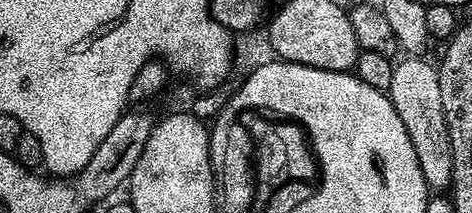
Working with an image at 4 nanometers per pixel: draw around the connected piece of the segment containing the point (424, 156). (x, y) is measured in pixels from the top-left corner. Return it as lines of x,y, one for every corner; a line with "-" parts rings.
408,56
394,65
392,84
387,95
400,115
404,128
412,138
421,173
427,187
442,190
449,187
452,174
452,152
448,141
447,123
444,122
437,67
426,58

